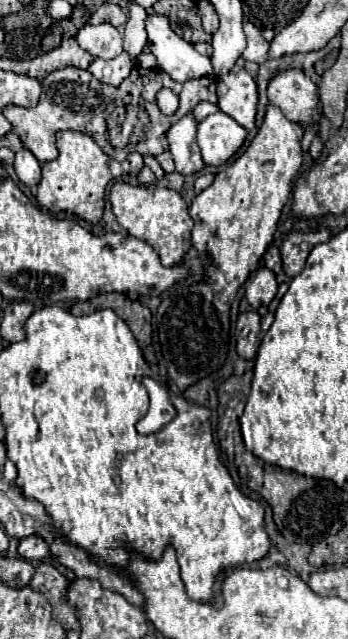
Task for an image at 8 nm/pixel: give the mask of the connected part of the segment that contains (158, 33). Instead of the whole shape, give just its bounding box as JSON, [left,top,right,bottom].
[147,16,215,82]

